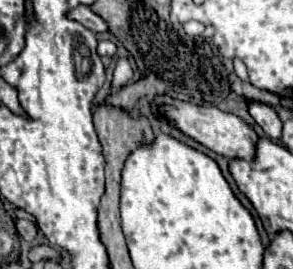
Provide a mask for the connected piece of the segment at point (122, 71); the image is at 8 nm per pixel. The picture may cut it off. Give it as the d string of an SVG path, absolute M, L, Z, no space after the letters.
M119 59L117 67L113 71L111 87L123 87L123 85L127 85L127 81L131 81L131 77L133 77L133 69L131 69L129 61L127 59Z

